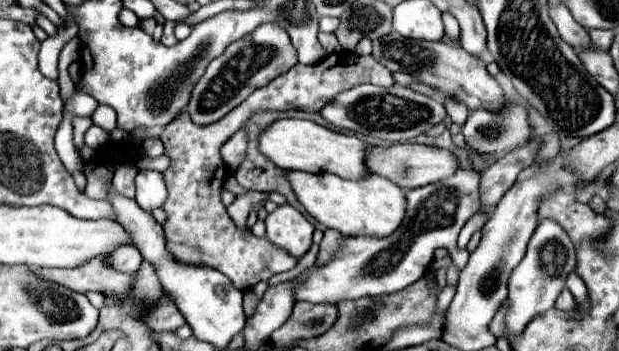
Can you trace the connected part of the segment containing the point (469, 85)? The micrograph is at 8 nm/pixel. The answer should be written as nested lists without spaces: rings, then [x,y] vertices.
[[[389,33],[381,37],[381,41],[373,41],[373,57],[385,65],[389,71],[403,71],[411,73],[417,81],[437,87],[441,93],[447,97],[455,97],[461,103],[469,107],[469,111],[485,107],[489,111],[499,111],[505,93],[497,85],[497,81],[487,73],[485,63],[481,59],[475,59],[463,47],[451,47],[441,41],[415,41],[415,39],[405,39],[399,33]]]

